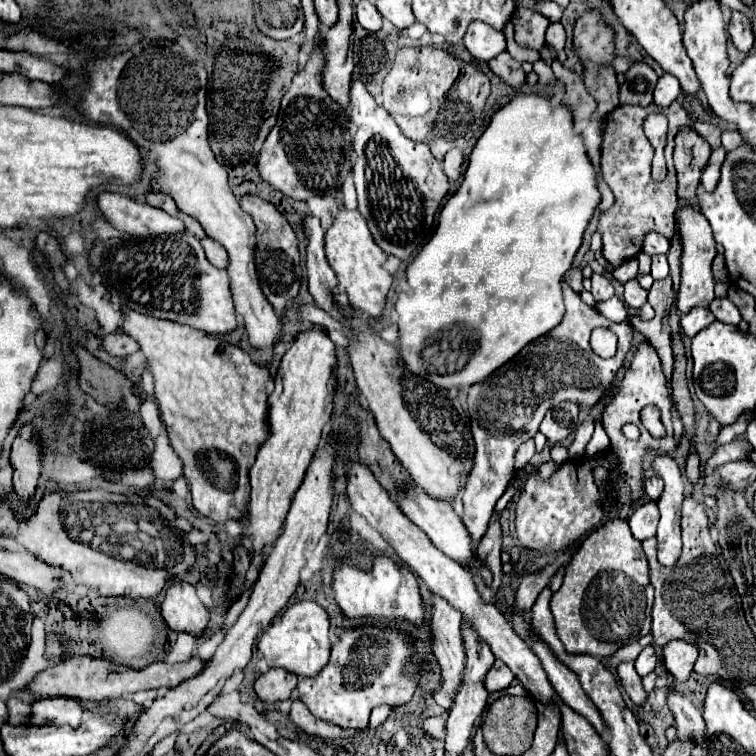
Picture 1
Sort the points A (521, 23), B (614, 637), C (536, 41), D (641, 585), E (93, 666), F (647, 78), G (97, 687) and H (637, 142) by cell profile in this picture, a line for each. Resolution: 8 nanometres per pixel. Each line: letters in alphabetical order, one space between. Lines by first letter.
A C
B D
E G
F
H

